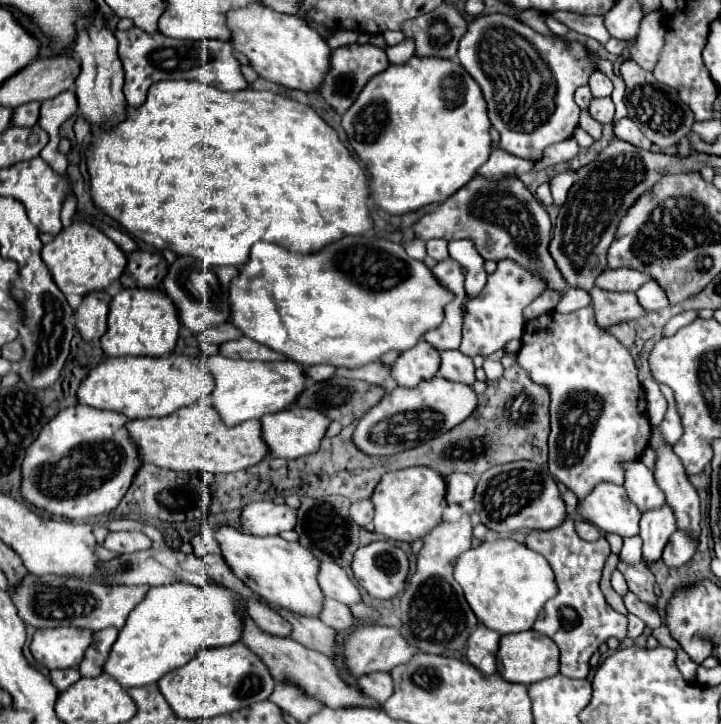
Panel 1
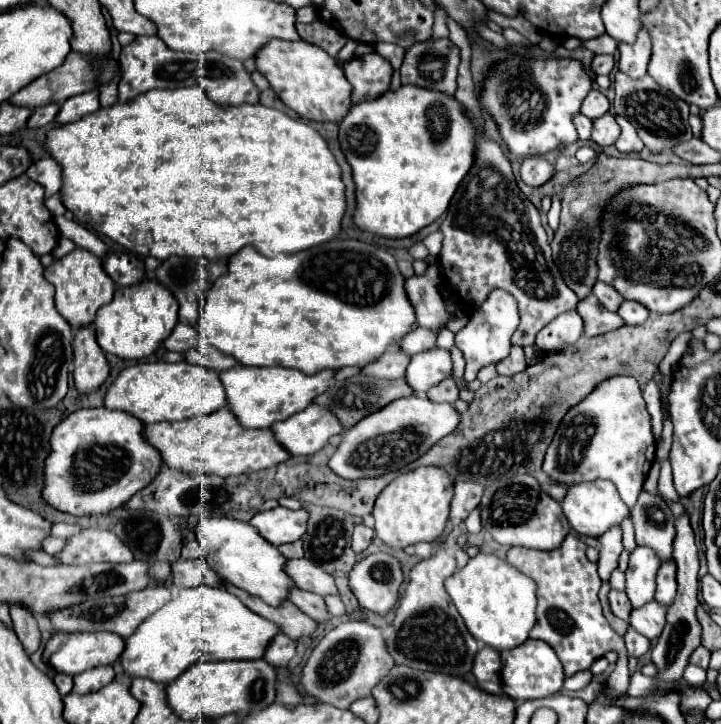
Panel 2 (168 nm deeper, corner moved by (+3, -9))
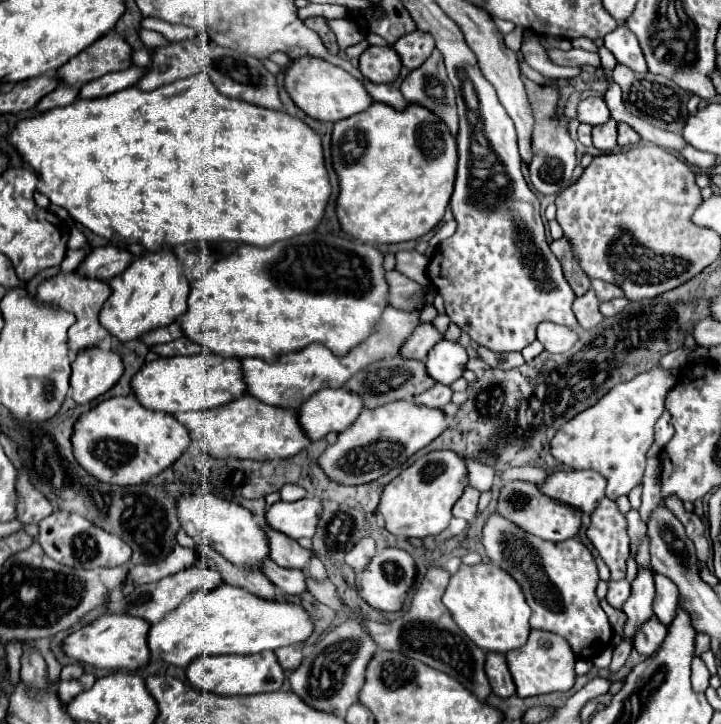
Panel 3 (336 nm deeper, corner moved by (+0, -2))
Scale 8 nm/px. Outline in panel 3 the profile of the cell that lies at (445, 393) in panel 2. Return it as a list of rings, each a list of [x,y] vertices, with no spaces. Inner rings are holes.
[[[437,383],[435,387],[423,391],[421,395],[415,395],[413,403],[415,405],[423,405],[423,407],[433,407],[433,409],[441,409],[443,405],[447,405],[451,401],[451,389],[447,385]]]

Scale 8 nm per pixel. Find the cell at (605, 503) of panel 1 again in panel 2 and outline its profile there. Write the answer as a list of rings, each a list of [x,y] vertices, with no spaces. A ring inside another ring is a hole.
[[[596,480],[596,482],[584,482],[580,486],[570,486],[562,502],[562,510],[570,526],[582,536],[602,536],[612,526],[620,526],[630,514],[630,508],[620,500],[616,486],[608,480]]]

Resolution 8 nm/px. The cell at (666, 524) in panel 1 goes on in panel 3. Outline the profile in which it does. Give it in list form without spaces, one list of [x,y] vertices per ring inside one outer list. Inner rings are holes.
[[[639,567],[639,575],[637,579],[631,583],[633,591],[631,597],[623,603],[623,611],[627,615],[627,623],[623,629],[623,639],[633,639],[639,631],[639,627],[653,617],[653,597],[655,597],[655,583],[653,583],[653,575],[647,575],[647,571],[643,571]]]

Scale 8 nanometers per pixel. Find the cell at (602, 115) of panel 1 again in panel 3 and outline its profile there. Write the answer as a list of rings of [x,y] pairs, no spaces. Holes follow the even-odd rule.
[[[611,119],[603,127],[593,129],[593,147],[599,151],[613,151],[617,147],[617,121]]]

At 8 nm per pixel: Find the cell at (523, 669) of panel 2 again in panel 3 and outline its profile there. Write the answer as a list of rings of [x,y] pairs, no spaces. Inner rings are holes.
[[[531,629],[529,641],[523,647],[507,653],[507,663],[515,679],[519,697],[533,697],[533,695],[543,695],[543,693],[553,693],[553,691],[569,691],[575,683],[573,649],[567,643],[567,639],[551,631]]]

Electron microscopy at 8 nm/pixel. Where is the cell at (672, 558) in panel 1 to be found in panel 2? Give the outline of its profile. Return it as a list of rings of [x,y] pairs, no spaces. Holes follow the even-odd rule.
[[[668,560],[660,566],[656,576],[656,600],[664,606],[672,604],[672,598],[676,596],[676,564],[674,560]]]

